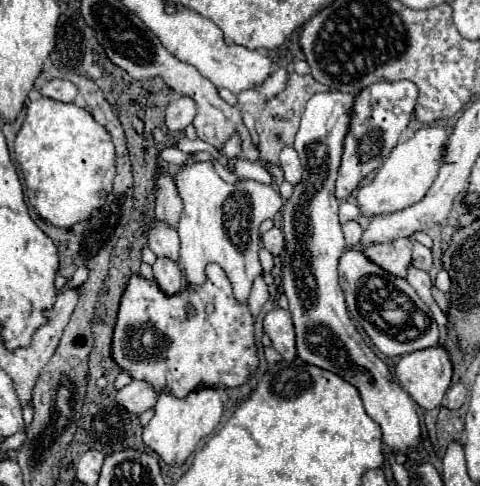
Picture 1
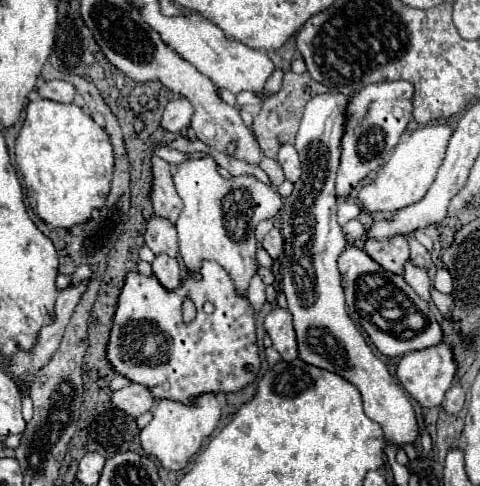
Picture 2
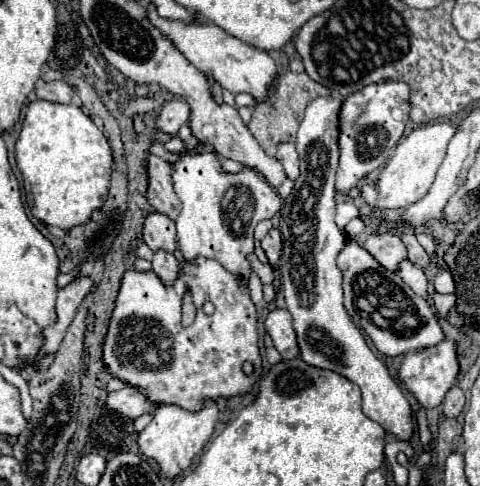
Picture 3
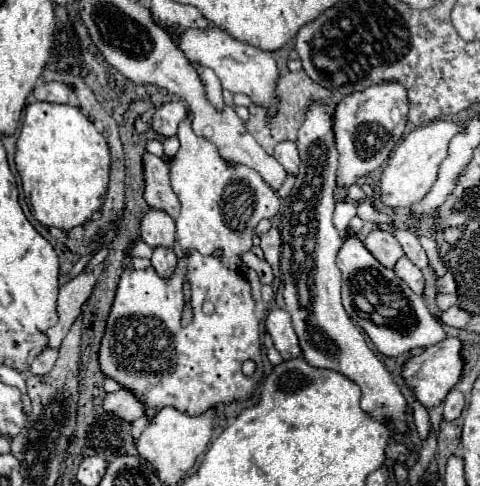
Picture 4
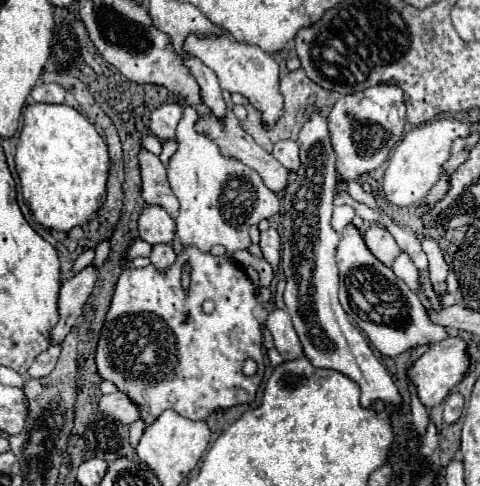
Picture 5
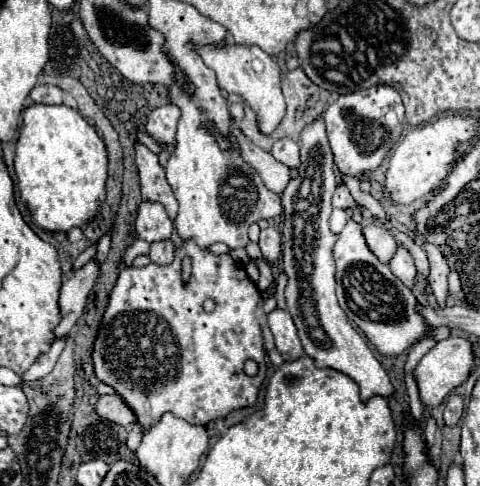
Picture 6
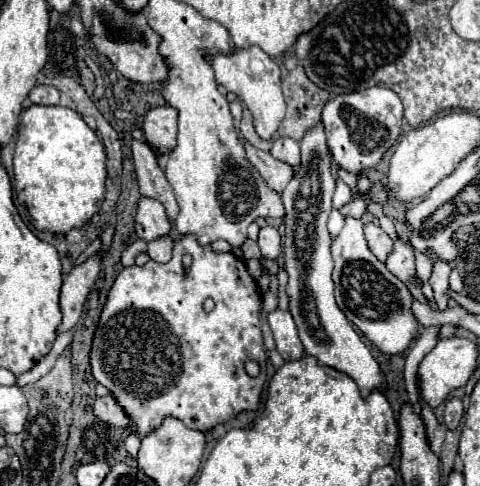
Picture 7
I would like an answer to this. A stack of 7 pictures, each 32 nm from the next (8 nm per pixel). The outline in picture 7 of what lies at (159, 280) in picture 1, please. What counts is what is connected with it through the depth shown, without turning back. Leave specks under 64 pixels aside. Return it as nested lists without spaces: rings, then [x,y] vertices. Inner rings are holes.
[[[170,236],[160,238],[160,240],[154,240],[154,242],[148,244],[148,256],[150,256],[154,262],[164,264],[164,262],[168,262],[168,260],[172,258],[172,244],[174,244],[174,242],[170,240]]]

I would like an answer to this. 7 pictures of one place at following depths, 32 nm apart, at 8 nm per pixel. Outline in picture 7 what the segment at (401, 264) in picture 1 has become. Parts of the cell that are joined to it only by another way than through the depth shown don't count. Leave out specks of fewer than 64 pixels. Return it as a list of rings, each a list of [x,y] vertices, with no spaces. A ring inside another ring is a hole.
[[[368,222],[364,226],[364,234],[366,234],[366,242],[368,242],[368,248],[372,250],[372,254],[380,262],[386,262],[386,258],[390,256],[392,248],[394,248],[394,240],[376,222]]]

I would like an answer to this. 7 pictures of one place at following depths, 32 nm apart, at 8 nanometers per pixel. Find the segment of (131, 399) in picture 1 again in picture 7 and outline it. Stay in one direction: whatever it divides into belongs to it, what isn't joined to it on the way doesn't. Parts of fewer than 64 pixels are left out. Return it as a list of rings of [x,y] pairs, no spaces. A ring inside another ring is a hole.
[[[112,394],[102,396],[94,402],[94,414],[98,420],[104,420],[118,428],[126,428],[130,424],[130,416],[124,412],[124,408],[116,402],[116,398]]]

